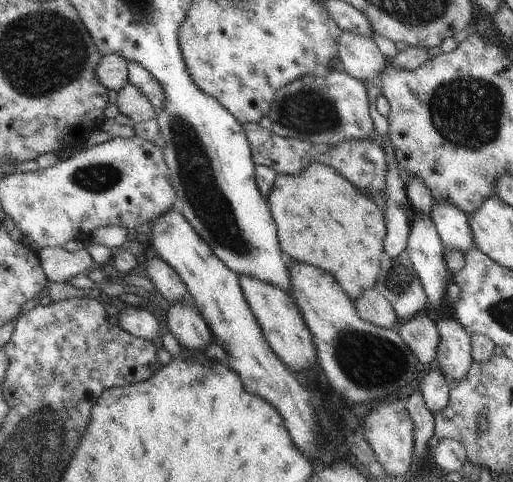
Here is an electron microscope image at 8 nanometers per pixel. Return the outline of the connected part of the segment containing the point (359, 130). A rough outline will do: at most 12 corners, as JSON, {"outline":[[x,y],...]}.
{"outline":[[347,72],[280,87],[278,136],[339,146],[375,131],[367,88]]}

